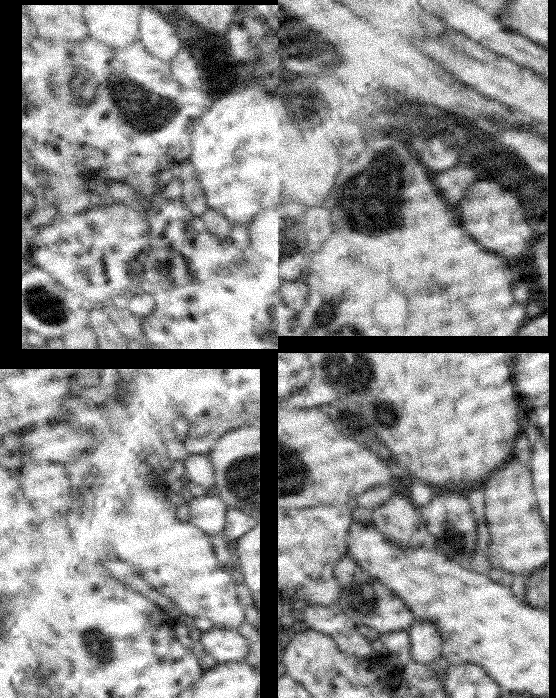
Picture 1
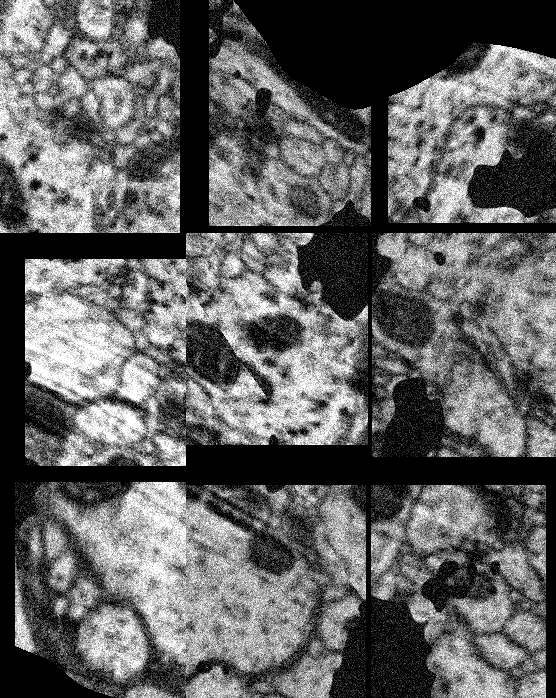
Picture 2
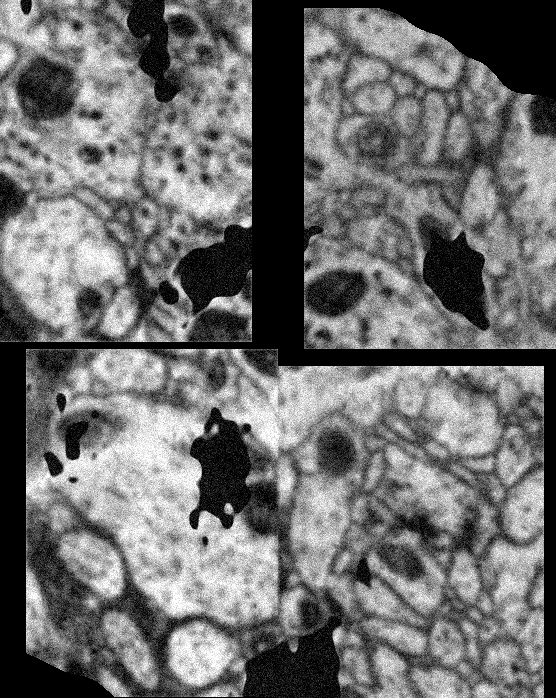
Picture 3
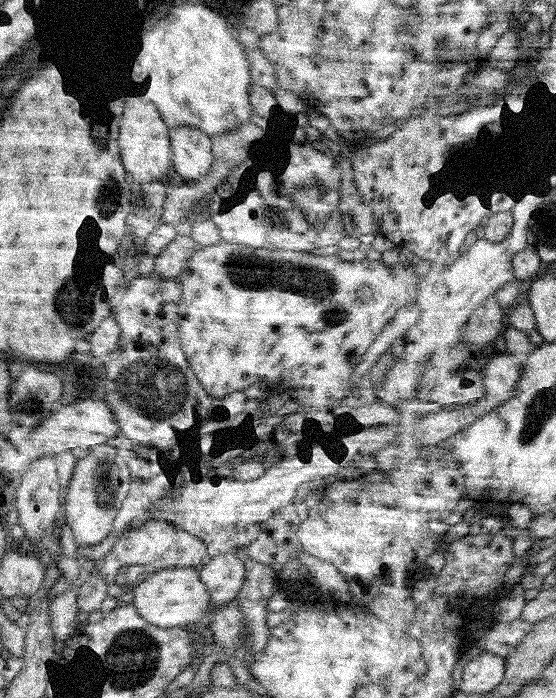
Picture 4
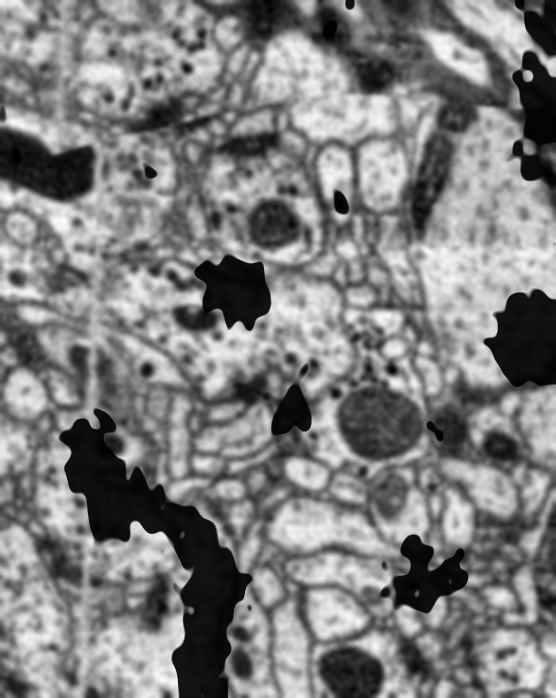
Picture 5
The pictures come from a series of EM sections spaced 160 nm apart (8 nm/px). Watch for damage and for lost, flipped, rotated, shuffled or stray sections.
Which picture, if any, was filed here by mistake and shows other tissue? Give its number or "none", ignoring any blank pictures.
none

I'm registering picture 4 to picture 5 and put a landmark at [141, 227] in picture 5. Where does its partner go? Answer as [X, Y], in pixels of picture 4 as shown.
[398, 224]

